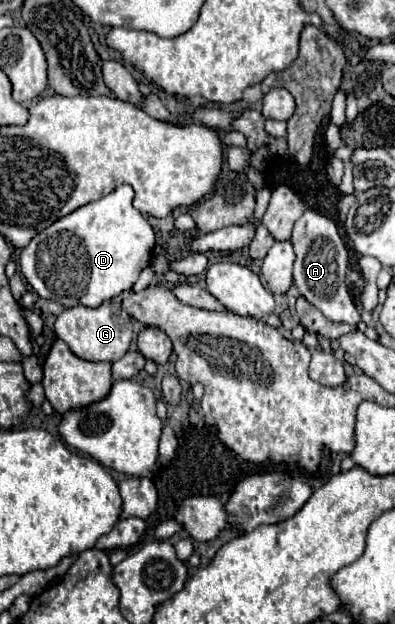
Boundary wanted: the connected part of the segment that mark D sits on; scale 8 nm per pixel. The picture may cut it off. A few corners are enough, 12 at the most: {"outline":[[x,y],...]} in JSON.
{"outline":[[133,188],[77,208],[23,248],[41,298],[97,308],[149,266]]}

